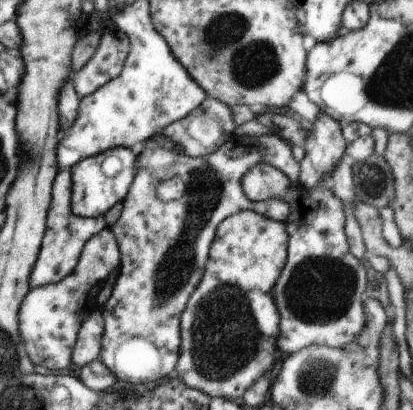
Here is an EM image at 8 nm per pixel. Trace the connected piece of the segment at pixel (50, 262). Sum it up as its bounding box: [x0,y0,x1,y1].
[29,171,106,288]

